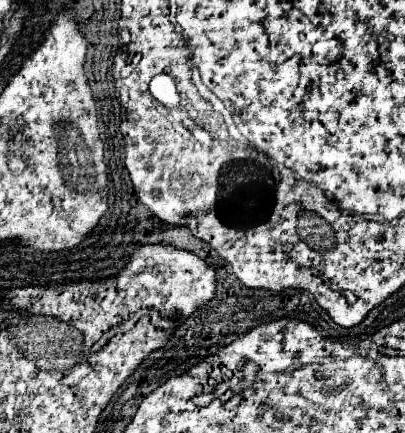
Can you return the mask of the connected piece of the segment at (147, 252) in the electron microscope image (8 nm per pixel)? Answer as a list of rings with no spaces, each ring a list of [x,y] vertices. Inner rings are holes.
[[[143,244],[127,260],[119,272],[118,286],[121,296],[117,314],[133,314],[141,308],[155,308],[163,316],[187,318],[197,306],[203,306],[215,296],[215,272],[201,258],[171,244]],[[146,293],[146,294],[141,294]],[[168,297],[168,300],[165,300]]]

